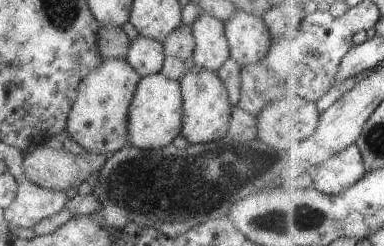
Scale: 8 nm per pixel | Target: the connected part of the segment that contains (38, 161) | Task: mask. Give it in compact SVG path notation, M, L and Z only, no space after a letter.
M35 146L23 156L24 173L34 185L56 192L90 181L106 159L104 154L74 155L63 149Z

